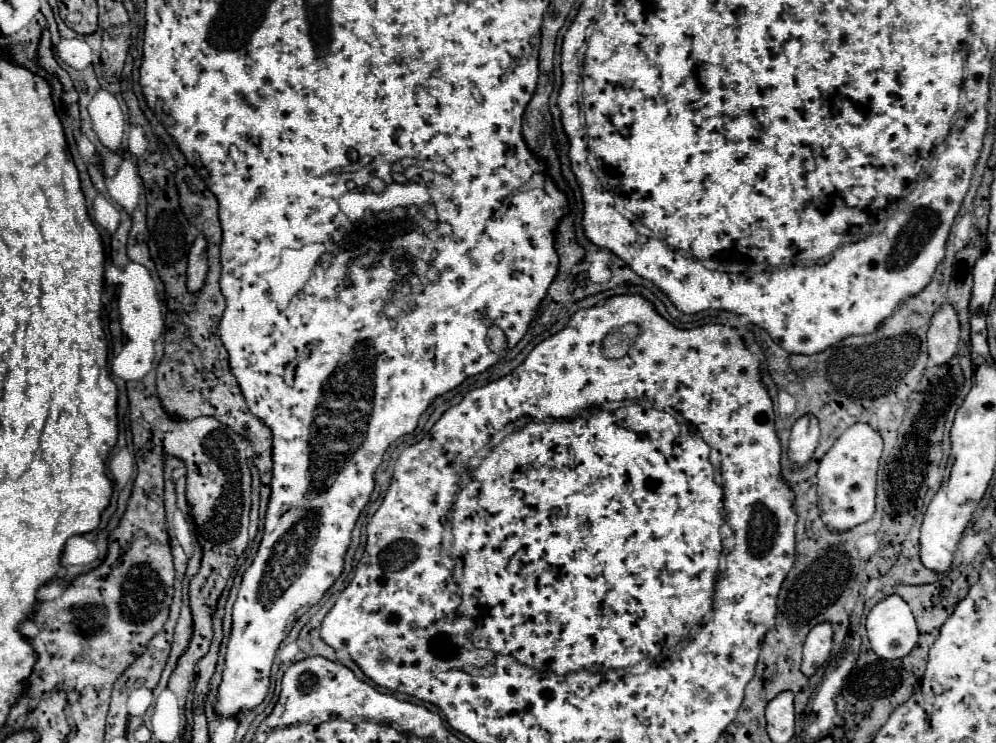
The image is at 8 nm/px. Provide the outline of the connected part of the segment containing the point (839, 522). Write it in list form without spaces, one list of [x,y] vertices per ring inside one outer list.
[[[853,424],[821,458],[817,470],[817,496],[821,520],[831,532],[847,532],[871,520],[875,512],[877,466],[881,450],[883,440],[875,430],[871,430],[869,424]]]

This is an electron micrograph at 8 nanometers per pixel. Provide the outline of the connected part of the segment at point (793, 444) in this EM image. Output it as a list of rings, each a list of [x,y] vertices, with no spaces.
[[[803,416],[795,422],[789,440],[789,460],[803,468],[811,458],[819,444],[819,426],[815,416]]]

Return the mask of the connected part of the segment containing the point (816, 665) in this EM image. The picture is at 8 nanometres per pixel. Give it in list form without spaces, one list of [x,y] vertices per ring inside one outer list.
[[[823,622],[811,630],[811,634],[807,636],[805,646],[803,646],[801,672],[805,676],[813,676],[823,666],[823,662],[831,654],[831,644],[833,644],[833,630],[831,630],[831,626],[827,626],[827,622]]]

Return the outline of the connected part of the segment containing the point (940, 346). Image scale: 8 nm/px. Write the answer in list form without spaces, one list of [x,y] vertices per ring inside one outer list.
[[[945,304],[943,310],[939,310],[931,320],[927,332],[927,344],[929,344],[929,358],[937,366],[947,364],[957,354],[959,318],[951,304]]]

